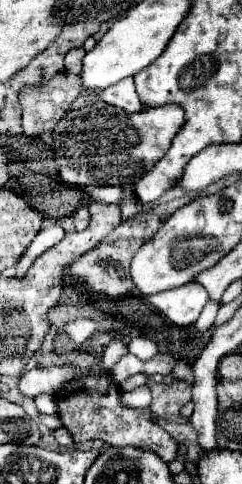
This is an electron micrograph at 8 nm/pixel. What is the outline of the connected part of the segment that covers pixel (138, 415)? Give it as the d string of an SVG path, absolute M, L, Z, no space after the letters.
M85 352L63 354L63 356L43 354L43 360L41 360L43 368L73 362L83 374L83 378L75 378L75 380L67 382L57 396L59 418L61 418L63 426L71 432L75 444L83 444L89 440L103 440L111 446L135 446L135 448L151 450L151 452L159 454L159 458L163 458L165 462L173 462L179 454L181 444L169 432L165 432L157 422L153 422L153 416L149 410L133 410L133 408L125 408L121 404L119 386L115 386L105 372L93 370L93 366L99 360L101 360L99 356L91 356Z

